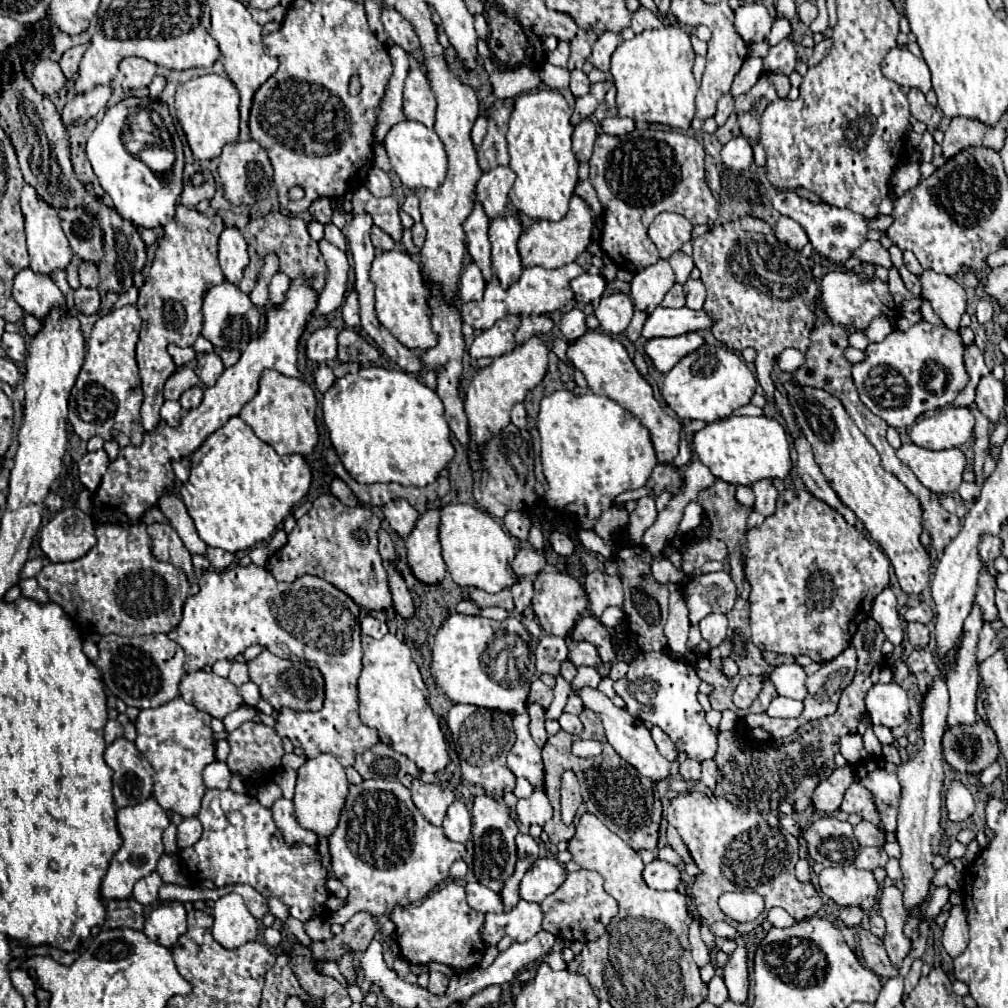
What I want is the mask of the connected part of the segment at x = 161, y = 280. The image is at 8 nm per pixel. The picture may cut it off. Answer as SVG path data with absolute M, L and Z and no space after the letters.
M176 203L174 219L162 227L164 235L158 241L158 249L152 259L152 267L144 285L138 289L138 313L142 317L140 341L136 347L136 361L142 379L142 425L152 431L160 421L160 407L164 403L164 381L176 371L166 347L170 343L178 347L194 345L202 331L202 301L210 287L224 281L224 273L218 265L218 237L224 229L222 217L216 213L198 213L182 203Z

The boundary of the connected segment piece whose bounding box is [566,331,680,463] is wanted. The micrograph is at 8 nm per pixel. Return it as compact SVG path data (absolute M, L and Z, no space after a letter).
M588 331L588 333L584 333L584 337L578 337L576 341L568 343L566 357L570 359L570 363L576 369L580 369L584 373L592 393L600 393L600 395L606 395L608 399L616 401L620 407L630 411L650 431L650 439L652 439L652 445L658 455L658 463L674 461L674 457L678 455L678 443L680 443L680 423L678 423L678 419L670 417L658 405L658 401L654 399L652 387L636 371L632 359L628 357L628 351L624 349L624 345L618 339L614 339L606 333Z

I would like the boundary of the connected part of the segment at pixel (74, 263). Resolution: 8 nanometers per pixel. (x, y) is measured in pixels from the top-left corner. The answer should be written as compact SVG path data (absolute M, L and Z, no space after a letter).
M72 255L72 261L68 263L68 269L66 269L66 275L68 275L68 283L72 289L78 289L80 283L78 283L78 265L80 265L80 257Z

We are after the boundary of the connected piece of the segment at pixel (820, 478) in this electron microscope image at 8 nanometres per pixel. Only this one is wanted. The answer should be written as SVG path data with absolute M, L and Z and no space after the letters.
M800 435L800 439L798 439L794 445L796 445L796 451L798 451L796 471L798 471L798 475L802 477L806 489L808 489L814 497L818 497L820 501L828 503L832 509L836 509L850 525L856 525L858 519L856 519L854 511L840 501L840 497L836 495L836 491L830 487L830 483L828 483L826 477L822 475L820 467L818 467L816 461L814 461L814 455L812 455L812 451L810 451L808 441Z

